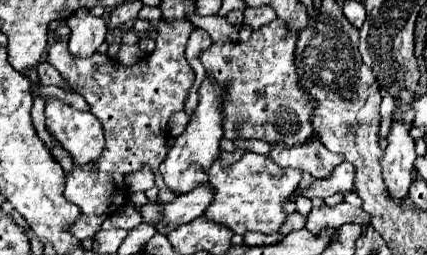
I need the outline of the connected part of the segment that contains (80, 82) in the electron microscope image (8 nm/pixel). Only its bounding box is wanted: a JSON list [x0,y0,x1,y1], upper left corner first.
[46,21,194,239]

